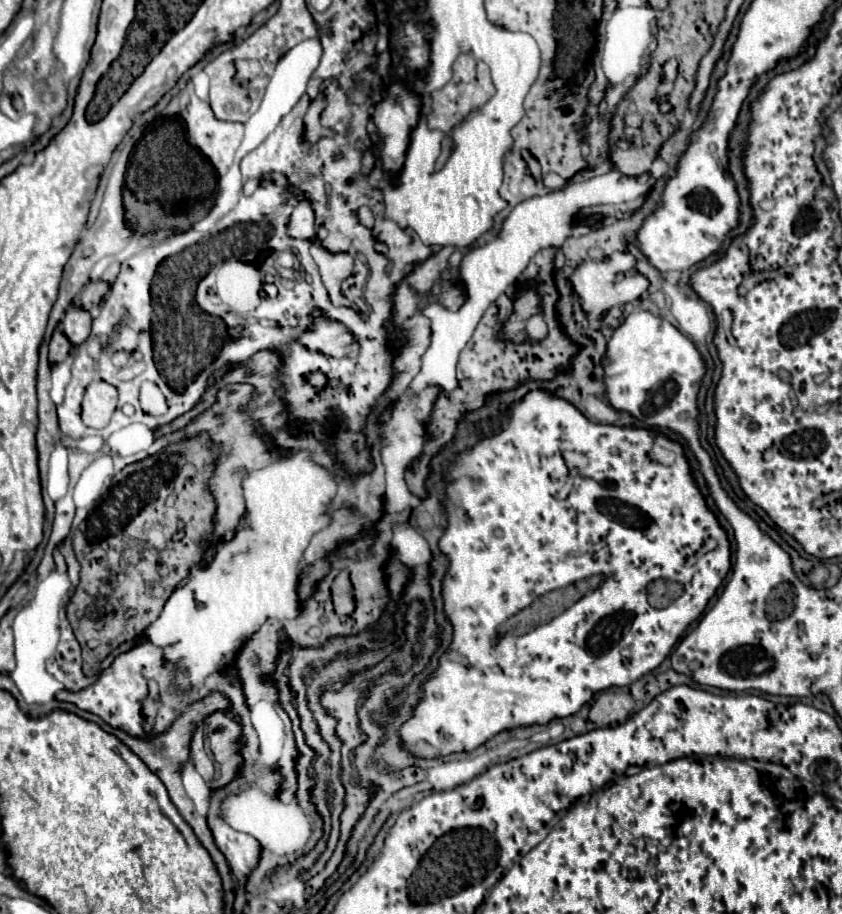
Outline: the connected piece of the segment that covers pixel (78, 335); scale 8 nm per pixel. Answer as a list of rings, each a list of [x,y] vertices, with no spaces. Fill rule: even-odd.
[[[71,306],[67,312],[65,312],[65,318],[61,320],[59,328],[63,328],[63,334],[71,340],[73,346],[79,346],[87,340],[89,332],[91,332],[91,316],[89,312],[81,310],[79,306]]]

